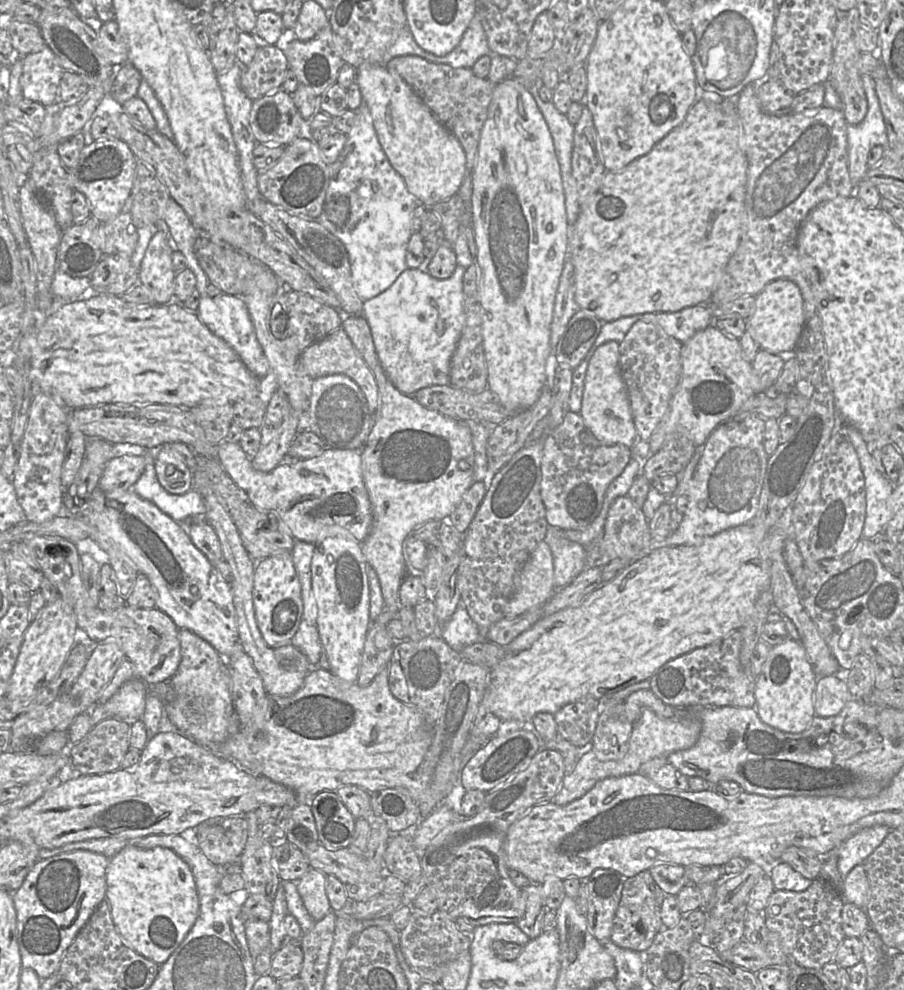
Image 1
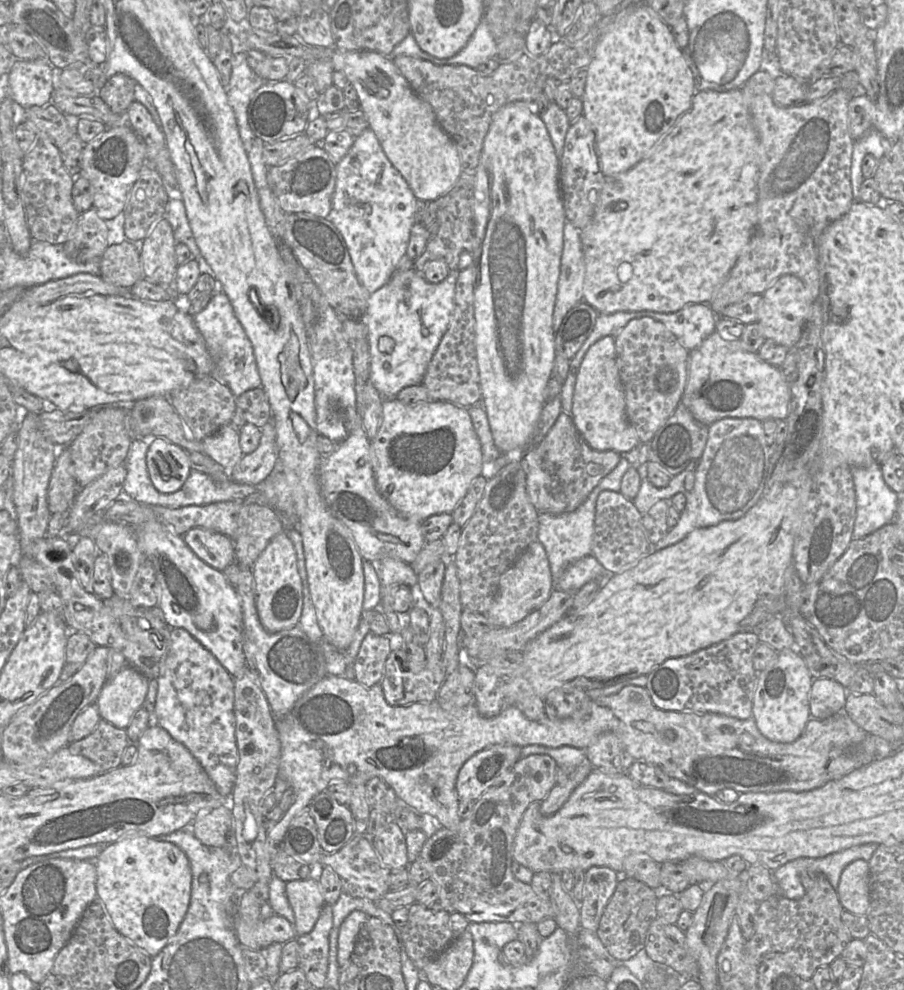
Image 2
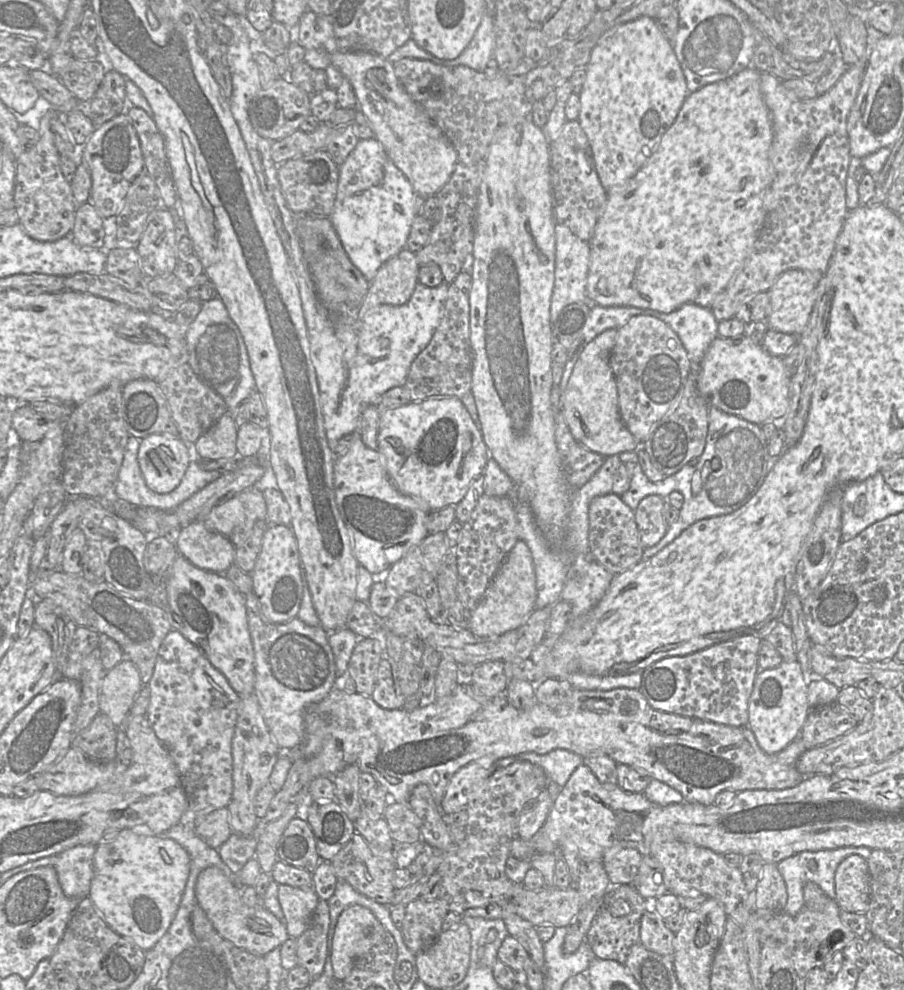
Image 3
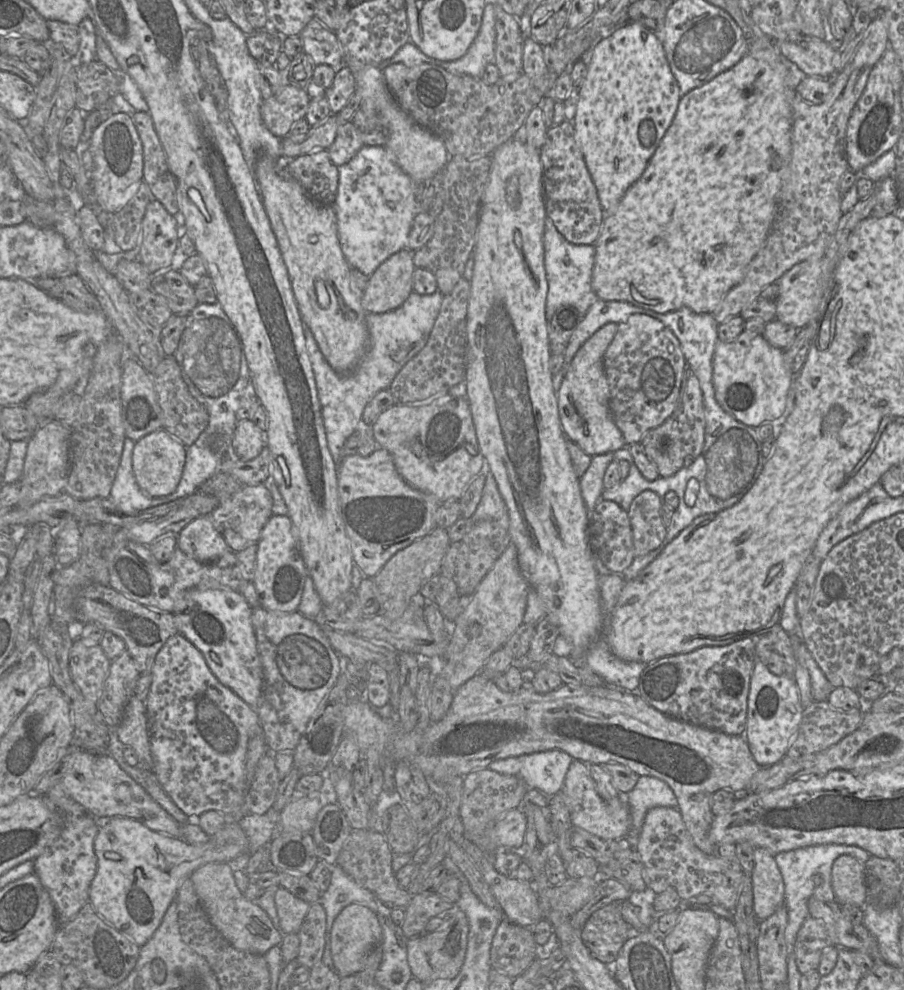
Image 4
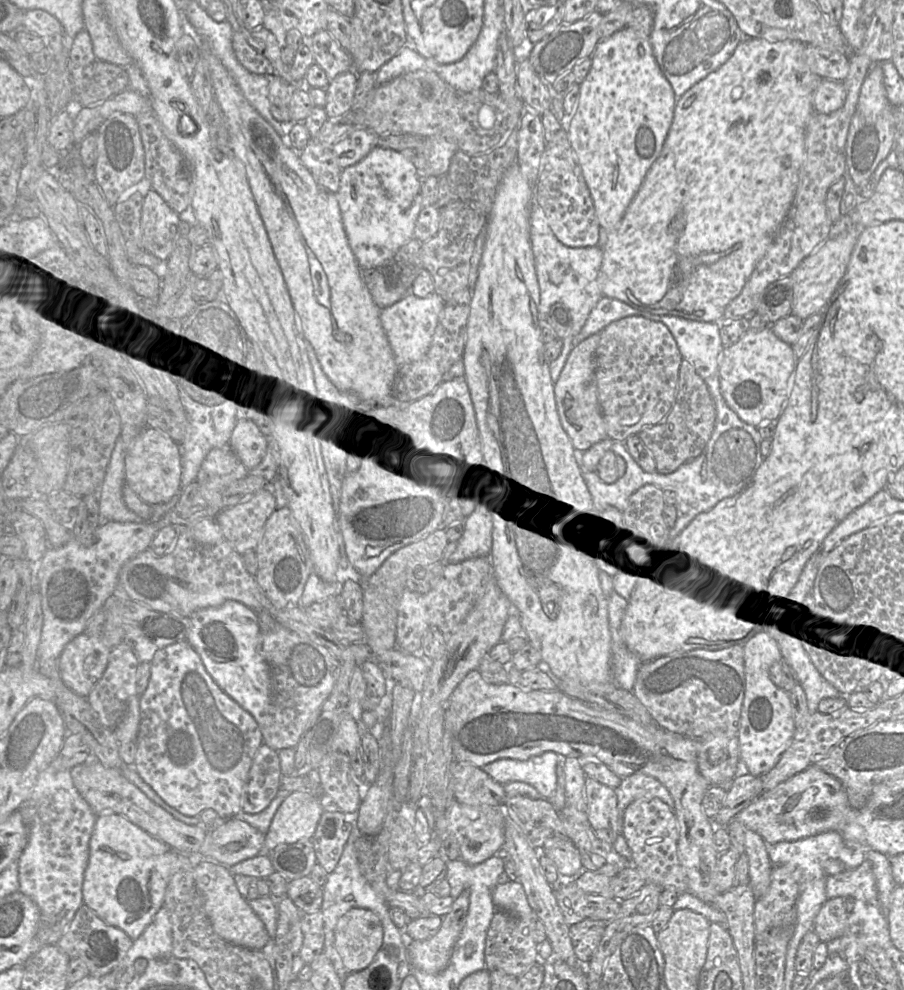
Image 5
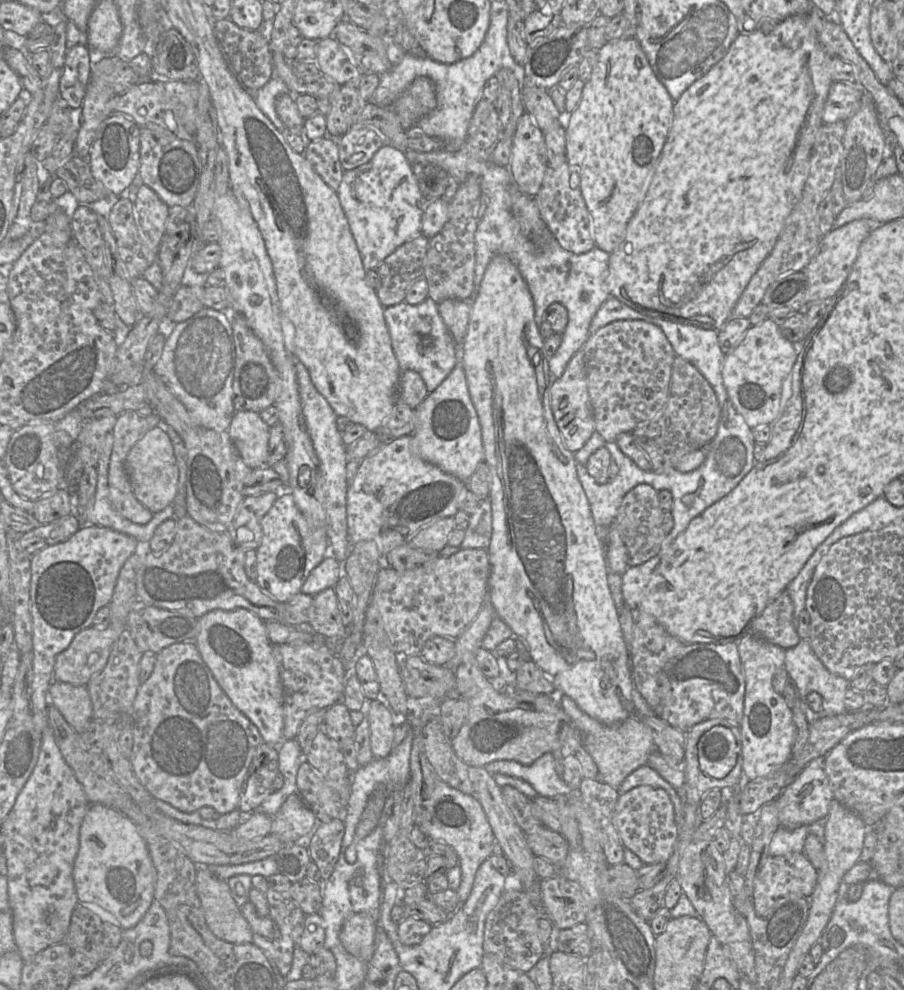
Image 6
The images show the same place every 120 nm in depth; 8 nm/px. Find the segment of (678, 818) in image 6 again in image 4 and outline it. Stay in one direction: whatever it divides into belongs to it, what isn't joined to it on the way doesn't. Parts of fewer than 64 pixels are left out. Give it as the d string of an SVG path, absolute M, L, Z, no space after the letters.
M640 776L635 787L623 796L632 820L631 830L626 838L633 840L633 848L649 809L654 807L678 809L678 800L673 790L656 777Z

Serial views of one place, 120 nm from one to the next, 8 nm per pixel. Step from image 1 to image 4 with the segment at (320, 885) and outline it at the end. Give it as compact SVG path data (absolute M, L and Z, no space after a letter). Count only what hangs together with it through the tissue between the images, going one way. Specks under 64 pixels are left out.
M279 887L275 893L275 906L281 932L298 934L302 922L310 909L310 904L295 897L288 890Z

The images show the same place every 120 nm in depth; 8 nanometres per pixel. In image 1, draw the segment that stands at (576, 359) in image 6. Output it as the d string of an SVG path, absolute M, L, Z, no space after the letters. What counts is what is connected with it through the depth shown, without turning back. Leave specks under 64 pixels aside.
M608 341L599 346L588 366L582 398L581 417L587 428L605 444L622 444L633 447L637 441L627 387L619 365L619 343Z

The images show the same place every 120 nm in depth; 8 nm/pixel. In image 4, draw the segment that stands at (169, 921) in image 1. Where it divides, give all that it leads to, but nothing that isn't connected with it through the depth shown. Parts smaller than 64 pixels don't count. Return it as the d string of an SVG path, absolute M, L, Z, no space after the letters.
M132 818L105 819L94 840L97 871L90 885L89 902L113 928L143 946L160 926L181 883L193 871L210 862L231 862L247 852L248 839L238 821L227 820L206 843L192 845L153 831Z

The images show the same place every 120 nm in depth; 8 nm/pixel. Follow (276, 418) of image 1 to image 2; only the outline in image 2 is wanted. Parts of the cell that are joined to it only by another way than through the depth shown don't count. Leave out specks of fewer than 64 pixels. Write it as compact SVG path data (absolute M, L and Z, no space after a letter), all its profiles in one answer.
M271 414L271 420L263 428L261 428L261 431L262 431L262 437L257 449L250 454L243 455L241 460L238 462L238 464L231 471L229 471L229 478L232 481L240 484L257 486L261 482L263 482L272 472L278 460L278 449L276 444L276 426L274 420L272 419L272 414Z

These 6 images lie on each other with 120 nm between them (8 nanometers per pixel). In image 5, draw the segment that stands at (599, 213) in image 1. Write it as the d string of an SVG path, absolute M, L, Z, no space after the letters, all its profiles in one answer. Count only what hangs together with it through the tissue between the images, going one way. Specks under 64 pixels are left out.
M744 38L723 65L678 98L673 123L659 158L648 173L622 222L603 238L603 259L599 272L602 296L616 298L635 309L655 315L678 316L701 322L721 322L726 306L740 294L765 249L782 227L794 201L804 155L806 120L814 111L813 93L822 80L808 67L804 60L804 50L805 44L800 41L782 40L771 43L765 38Z

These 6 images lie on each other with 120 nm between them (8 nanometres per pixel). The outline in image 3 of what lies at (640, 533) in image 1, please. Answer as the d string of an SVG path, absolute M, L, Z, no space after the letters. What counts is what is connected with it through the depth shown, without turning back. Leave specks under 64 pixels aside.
M614 493L596 496L591 501L588 542L592 558L614 575L625 572L642 560L644 548L634 512Z

